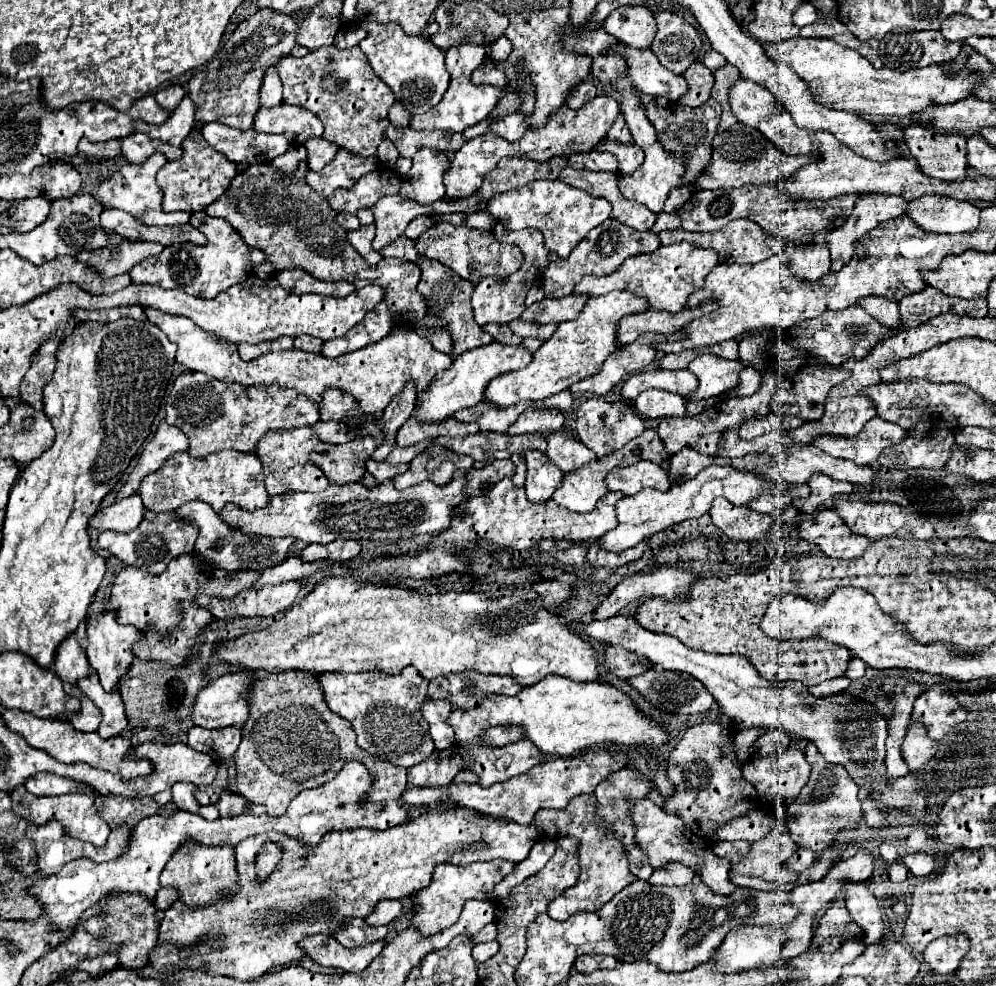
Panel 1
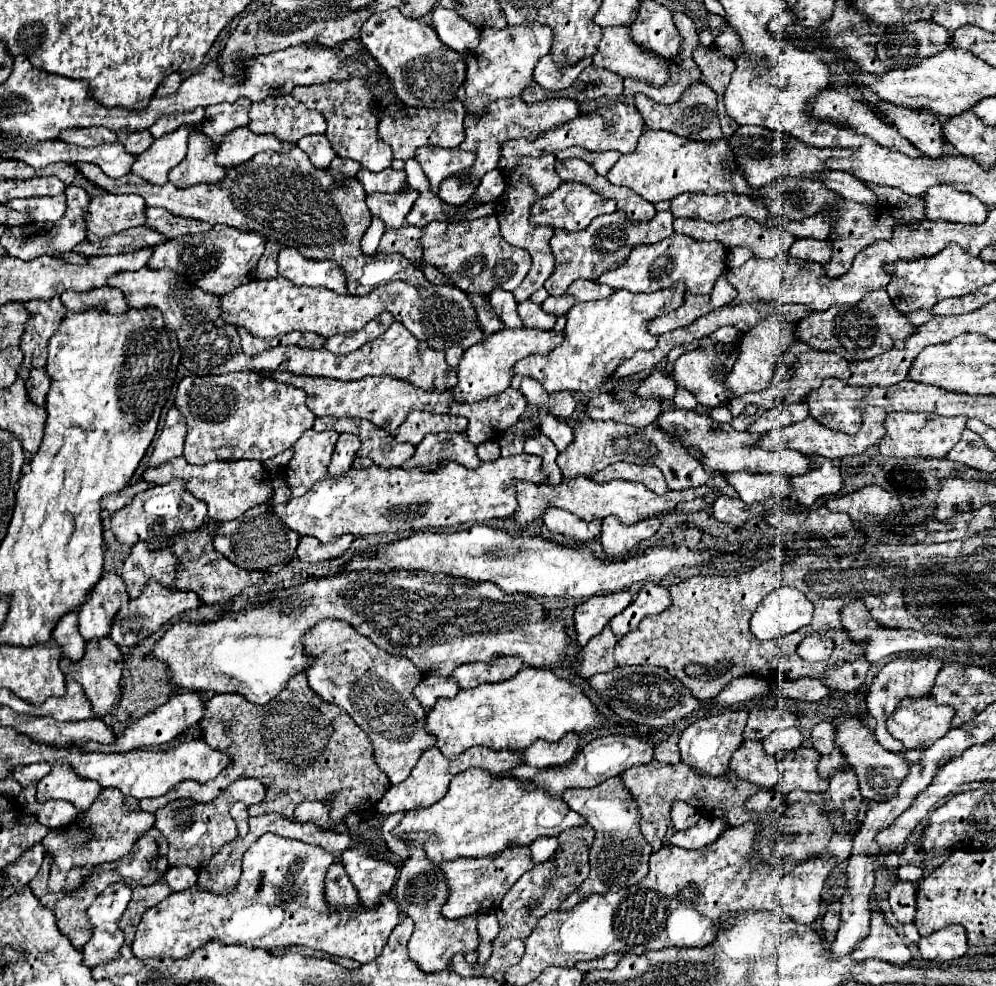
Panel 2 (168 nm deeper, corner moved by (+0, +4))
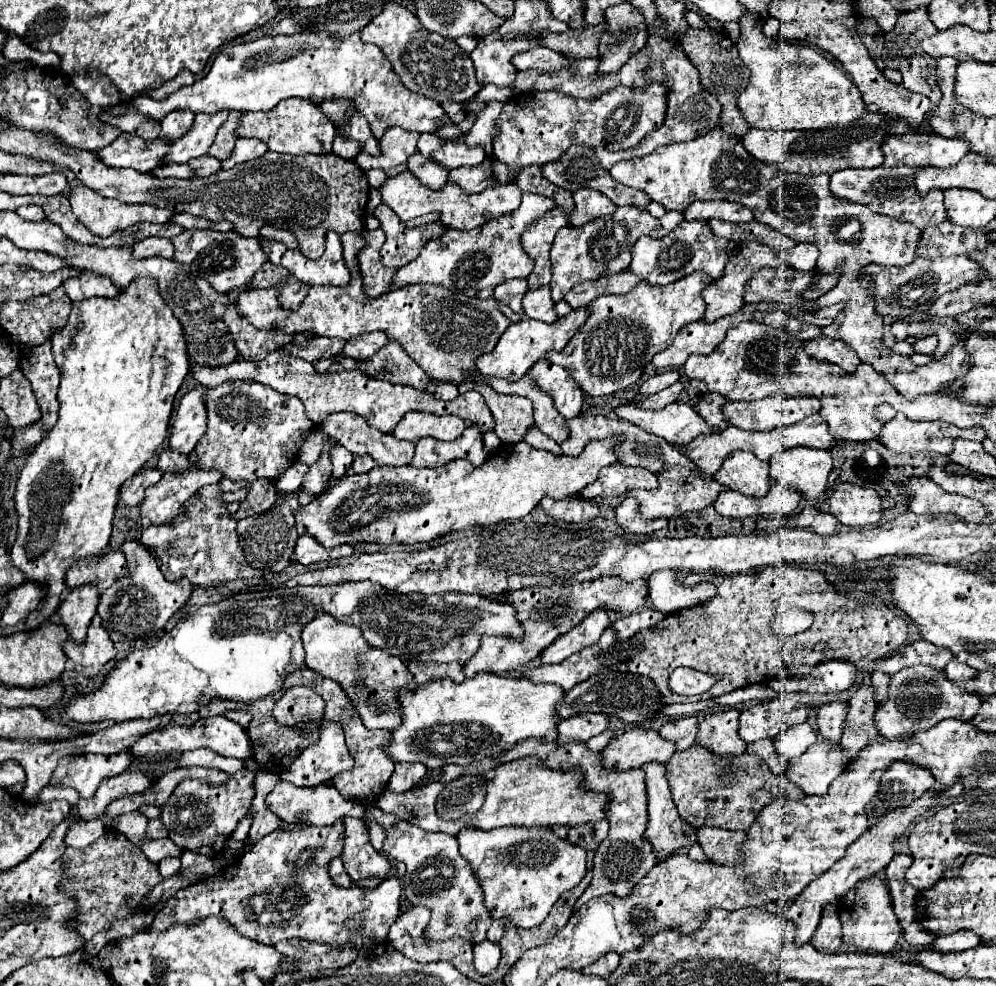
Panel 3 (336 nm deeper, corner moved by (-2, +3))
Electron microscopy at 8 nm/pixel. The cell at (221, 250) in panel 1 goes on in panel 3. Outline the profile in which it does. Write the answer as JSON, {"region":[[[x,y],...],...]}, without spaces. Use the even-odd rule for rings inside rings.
{"region":[[[190,229],[172,239],[176,253],[174,261],[188,263],[188,265],[198,265],[204,269],[206,281],[220,293],[240,287],[248,283],[254,273],[266,263],[266,253],[262,251],[262,245],[258,239],[246,239],[238,233],[218,233],[218,231],[206,231],[206,229]]]}

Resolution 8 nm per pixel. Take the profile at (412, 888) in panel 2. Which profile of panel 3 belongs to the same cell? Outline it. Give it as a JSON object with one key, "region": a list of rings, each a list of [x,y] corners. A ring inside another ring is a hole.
{"region":[[[374,809],[370,815],[386,829],[384,853],[394,861],[406,863],[406,875],[402,881],[406,903],[422,905],[432,911],[432,919],[426,927],[426,939],[444,941],[460,935],[464,939],[470,939],[472,943],[484,941],[492,917],[484,909],[482,887],[478,885],[470,863],[458,853],[456,835],[424,831],[416,825],[410,825],[408,821],[384,813],[382,809]]]}

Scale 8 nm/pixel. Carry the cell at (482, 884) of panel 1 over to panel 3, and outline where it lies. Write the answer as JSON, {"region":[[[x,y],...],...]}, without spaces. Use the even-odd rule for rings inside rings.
{"region":[[[462,829],[458,833],[460,843],[460,855],[468,859],[472,865],[478,881],[484,889],[484,903],[490,911],[492,919],[512,919],[512,925],[518,929],[530,929],[538,923],[542,923],[554,901],[564,891],[574,889],[586,875],[586,851],[578,845],[572,845],[568,839],[560,839],[554,835],[552,829],[494,829],[494,831],[482,831],[482,829]]]}

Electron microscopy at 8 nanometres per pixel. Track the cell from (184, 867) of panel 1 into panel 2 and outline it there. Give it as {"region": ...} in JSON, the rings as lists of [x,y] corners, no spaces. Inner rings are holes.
{"region":[[[240,778],[228,786],[228,790],[220,796],[220,800],[212,800],[208,804],[198,804],[186,798],[172,800],[164,808],[156,812],[156,828],[168,838],[168,866],[190,866],[194,870],[202,870],[208,866],[212,856],[220,852],[224,844],[238,836],[236,824],[230,818],[228,810],[234,802],[242,800],[244,804],[258,804],[264,800],[264,786],[254,778]]]}

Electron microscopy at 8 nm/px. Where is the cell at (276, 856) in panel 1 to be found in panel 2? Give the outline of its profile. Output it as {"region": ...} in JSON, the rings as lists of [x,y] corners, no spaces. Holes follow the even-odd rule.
{"region":[[[264,834],[244,854],[242,876],[234,894],[216,896],[196,886],[172,892],[142,916],[132,952],[142,960],[184,958],[202,944],[220,940],[222,944],[248,948],[310,948],[368,964],[380,956],[392,928],[398,924],[400,910],[388,896],[378,910],[360,906],[356,912],[328,912],[324,900],[328,864],[332,864],[332,854],[318,846]]]}

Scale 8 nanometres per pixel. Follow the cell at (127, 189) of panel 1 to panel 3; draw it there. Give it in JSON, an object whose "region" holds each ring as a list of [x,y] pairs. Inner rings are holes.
{"region":[[[218,111],[214,115],[198,113],[190,131],[172,143],[172,149],[166,155],[164,165],[166,163],[188,163],[194,157],[206,155],[210,145],[214,143],[216,131],[226,121],[226,117],[228,117],[228,111]]]}

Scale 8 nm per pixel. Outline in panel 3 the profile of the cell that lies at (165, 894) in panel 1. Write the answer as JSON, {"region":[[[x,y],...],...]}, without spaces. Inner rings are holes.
{"region":[[[166,857],[158,863],[160,867],[160,873],[162,877],[170,877],[170,875],[176,875],[180,871],[180,859],[174,859],[174,857]]]}

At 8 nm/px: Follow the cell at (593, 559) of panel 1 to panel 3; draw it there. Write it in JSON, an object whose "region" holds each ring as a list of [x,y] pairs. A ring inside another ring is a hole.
{"region":[[[626,497],[626,501],[622,501],[622,505],[618,505],[616,517],[618,517],[618,523],[622,525],[622,529],[628,533],[634,533],[634,535],[650,535],[668,525],[666,517],[652,519],[652,521],[642,519],[642,515],[638,513],[638,501],[634,501],[634,497]]]}

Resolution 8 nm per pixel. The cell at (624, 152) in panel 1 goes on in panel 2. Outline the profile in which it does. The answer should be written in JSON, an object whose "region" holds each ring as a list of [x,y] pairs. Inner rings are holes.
{"region":[[[610,104],[606,108],[600,108],[594,114],[582,114],[576,120],[570,120],[568,124],[556,126],[544,134],[540,134],[538,140],[530,142],[526,138],[518,138],[518,140],[510,140],[502,146],[502,156],[500,156],[500,164],[498,168],[514,168],[514,164],[522,158],[522,156],[538,156],[538,154],[552,154],[556,150],[564,150],[568,146],[582,146],[586,150],[594,150],[594,152],[606,152],[606,150],[618,150],[622,154],[630,154],[636,150],[638,146],[638,136],[644,130],[644,120],[638,114],[638,110],[634,106],[628,104]]]}

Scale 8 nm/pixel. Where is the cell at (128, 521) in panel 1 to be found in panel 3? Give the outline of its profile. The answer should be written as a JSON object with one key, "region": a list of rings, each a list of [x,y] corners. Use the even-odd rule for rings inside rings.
{"region":[[[142,469],[140,473],[136,473],[132,479],[128,479],[120,491],[120,499],[124,501],[124,505],[136,507],[144,501],[144,491],[146,487],[158,483],[162,477],[160,469]]]}

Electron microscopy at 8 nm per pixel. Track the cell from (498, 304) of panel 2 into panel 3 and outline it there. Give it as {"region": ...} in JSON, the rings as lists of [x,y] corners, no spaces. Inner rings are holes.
{"region":[[[510,279],[510,281],[500,283],[494,289],[494,299],[502,301],[504,305],[508,305],[516,313],[524,313],[522,297],[524,297],[526,291],[528,291],[528,281],[526,279]]]}

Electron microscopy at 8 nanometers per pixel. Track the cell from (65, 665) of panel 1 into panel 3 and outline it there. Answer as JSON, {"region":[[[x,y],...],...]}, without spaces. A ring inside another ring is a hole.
{"region":[[[80,585],[74,589],[66,589],[60,603],[60,619],[68,629],[70,639],[82,643],[86,639],[86,629],[96,615],[98,589],[94,585]]]}

